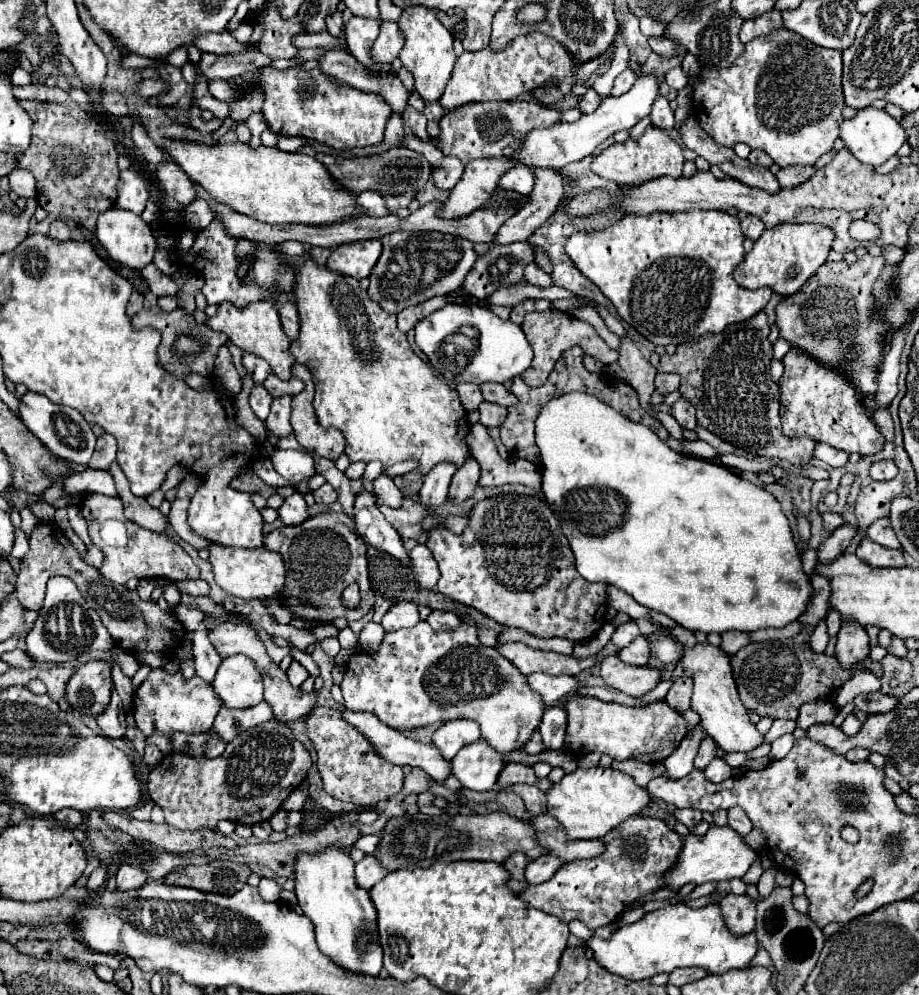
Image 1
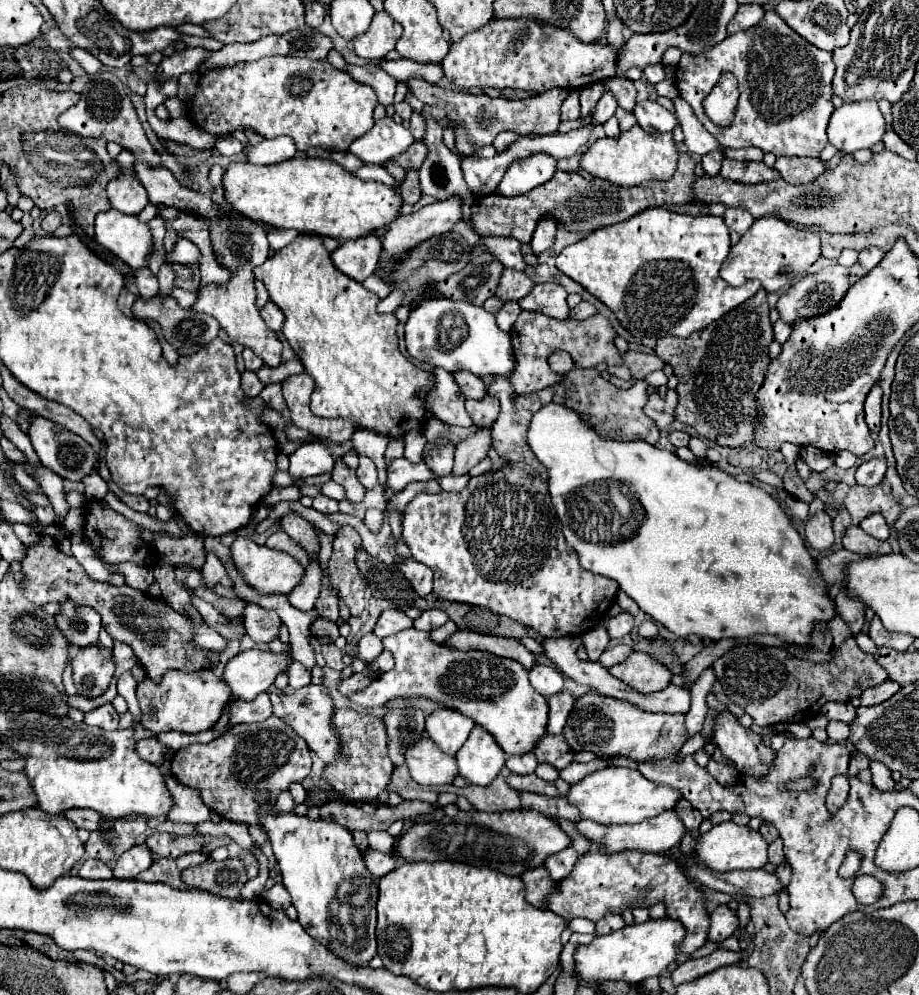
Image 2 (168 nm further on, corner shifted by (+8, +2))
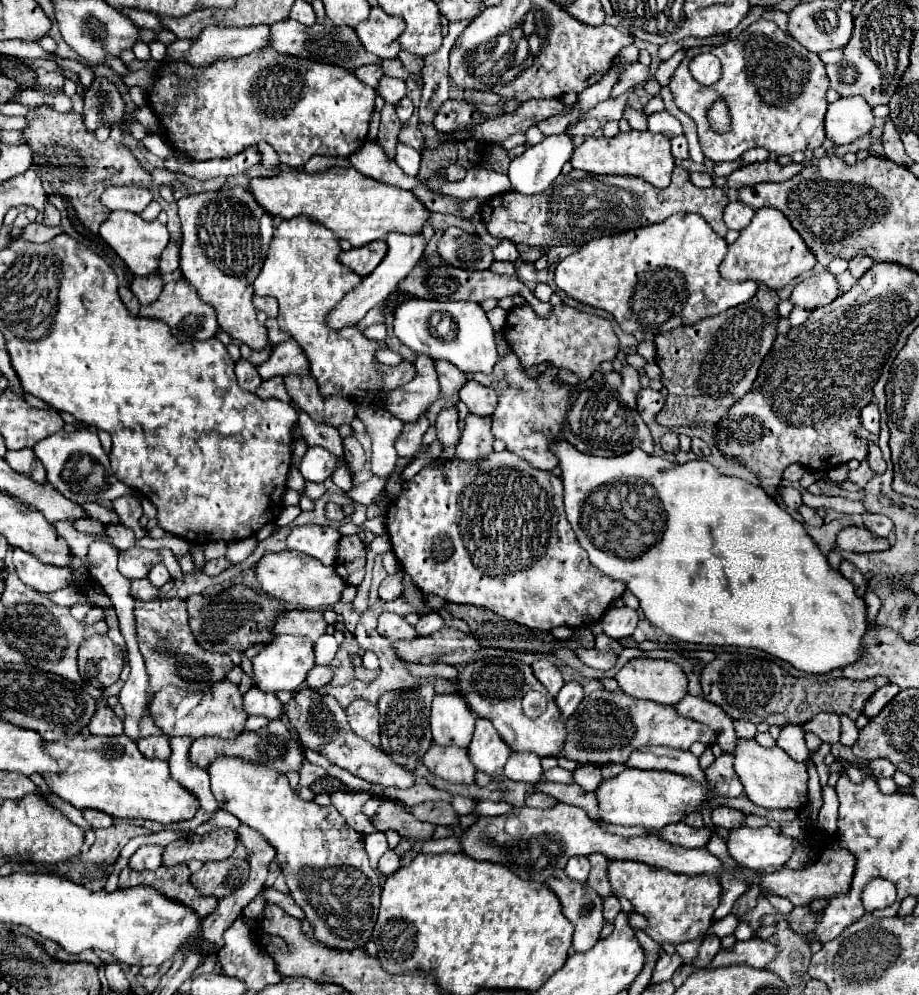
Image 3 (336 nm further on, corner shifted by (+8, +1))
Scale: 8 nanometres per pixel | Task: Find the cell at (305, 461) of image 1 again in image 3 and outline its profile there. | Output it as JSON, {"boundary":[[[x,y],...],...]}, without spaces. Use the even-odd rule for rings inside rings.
{"boundary":[[[320,446],[308,448],[300,462],[300,472],[304,480],[310,482],[324,482],[334,470],[336,470],[336,458]]]}

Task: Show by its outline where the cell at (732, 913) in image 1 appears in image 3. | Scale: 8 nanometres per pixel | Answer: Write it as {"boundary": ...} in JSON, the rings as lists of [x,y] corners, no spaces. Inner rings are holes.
{"boundary":[[[716,934],[706,936],[706,938],[704,938],[704,942],[702,942],[702,946],[700,946],[698,958],[696,958],[692,964],[694,964],[694,966],[698,966],[698,968],[706,966],[706,964],[710,962],[710,958],[712,958],[718,950],[720,950],[720,938],[718,938]]]}

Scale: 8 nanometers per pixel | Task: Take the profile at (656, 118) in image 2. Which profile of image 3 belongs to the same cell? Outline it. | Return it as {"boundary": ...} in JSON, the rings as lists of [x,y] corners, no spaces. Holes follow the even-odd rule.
{"boundary":[[[662,110],[662,112],[654,112],[648,116],[648,132],[674,138],[674,136],[682,134],[682,124],[678,122],[678,118],[674,118],[666,110]]]}

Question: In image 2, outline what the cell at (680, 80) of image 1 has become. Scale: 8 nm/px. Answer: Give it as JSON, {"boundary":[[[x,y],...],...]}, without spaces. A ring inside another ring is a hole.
{"boundary":[[[658,63],[658,65],[648,65],[648,67],[644,69],[644,77],[646,77],[648,83],[656,85],[656,83],[660,83],[662,79],[666,79],[666,75],[664,75],[664,67],[662,67],[660,63]]]}

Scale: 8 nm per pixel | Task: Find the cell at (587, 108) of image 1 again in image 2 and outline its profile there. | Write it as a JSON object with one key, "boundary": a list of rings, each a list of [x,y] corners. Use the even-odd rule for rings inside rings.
{"boundary":[[[570,91],[566,101],[562,103],[562,121],[572,121],[580,117],[580,95],[578,91]]]}

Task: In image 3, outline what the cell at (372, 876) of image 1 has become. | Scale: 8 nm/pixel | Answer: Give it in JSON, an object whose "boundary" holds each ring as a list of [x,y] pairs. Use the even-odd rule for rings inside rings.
{"boundary":[[[388,850],[388,852],[378,860],[378,870],[380,870],[384,876],[394,874],[398,868],[400,868],[400,856],[398,856],[394,850]]]}

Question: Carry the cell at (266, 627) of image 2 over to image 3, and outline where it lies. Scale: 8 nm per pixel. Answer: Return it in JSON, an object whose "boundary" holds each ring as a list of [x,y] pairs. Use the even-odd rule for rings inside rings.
{"boundary":[[[290,610],[286,614],[278,614],[272,630],[274,636],[292,634],[292,636],[304,636],[312,642],[316,642],[322,634],[326,634],[326,620],[316,610]]]}

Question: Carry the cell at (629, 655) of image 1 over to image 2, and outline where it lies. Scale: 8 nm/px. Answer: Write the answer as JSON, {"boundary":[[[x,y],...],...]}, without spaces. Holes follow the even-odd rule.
{"boundary":[[[618,643],[618,645],[612,645],[610,649],[606,649],[606,651],[600,655],[598,663],[600,663],[604,669],[610,669],[612,665],[618,665],[618,663],[626,661],[630,653],[632,653],[632,647],[624,645],[624,643]]]}

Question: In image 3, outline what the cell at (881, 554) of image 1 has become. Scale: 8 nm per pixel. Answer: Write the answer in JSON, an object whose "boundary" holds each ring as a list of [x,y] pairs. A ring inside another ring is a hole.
{"boundary":[[[864,526],[844,528],[838,534],[836,544],[838,544],[838,550],[848,550],[848,552],[878,552],[878,550],[890,548],[886,538],[872,536]]]}

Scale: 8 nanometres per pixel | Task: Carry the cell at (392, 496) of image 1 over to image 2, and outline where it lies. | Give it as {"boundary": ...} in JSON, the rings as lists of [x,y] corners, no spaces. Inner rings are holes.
{"boundary":[[[358,455],[356,475],[358,475],[358,481],[360,481],[366,489],[372,489],[372,487],[378,483],[376,465],[372,463],[372,459],[368,459],[368,457],[364,457],[364,455]]]}

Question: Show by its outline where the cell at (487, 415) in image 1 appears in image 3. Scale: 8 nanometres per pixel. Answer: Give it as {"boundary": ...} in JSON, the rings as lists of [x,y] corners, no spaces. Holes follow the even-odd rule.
{"boundary":[[[470,380],[462,390],[460,390],[460,400],[468,406],[470,414],[476,416],[492,416],[496,410],[496,394],[492,388],[478,384],[476,380]]]}

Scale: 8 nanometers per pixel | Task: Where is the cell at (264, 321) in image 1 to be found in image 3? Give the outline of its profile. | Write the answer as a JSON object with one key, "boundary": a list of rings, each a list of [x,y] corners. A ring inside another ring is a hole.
{"boundary":[[[222,188],[218,192],[202,192],[178,200],[182,222],[182,276],[198,290],[200,298],[214,306],[218,324],[234,340],[248,344],[252,350],[268,346],[268,332],[256,320],[252,304],[252,282],[262,270],[262,262],[272,242],[272,216],[266,214],[246,188]]]}

